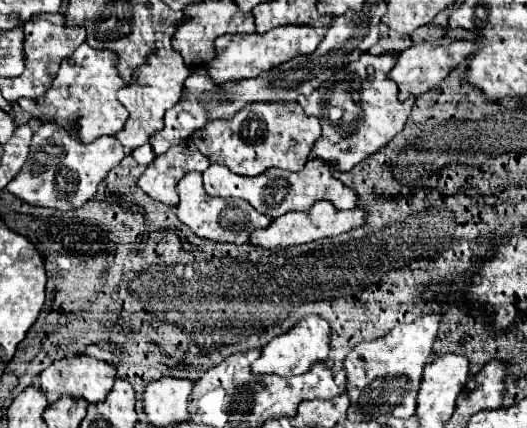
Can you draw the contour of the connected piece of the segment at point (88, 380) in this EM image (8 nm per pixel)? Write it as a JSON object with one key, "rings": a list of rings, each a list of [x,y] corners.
{"rings":[[[64,357],[60,361],[54,361],[48,369],[40,373],[40,389],[48,399],[48,405],[54,405],[60,397],[70,395],[74,399],[84,399],[86,403],[98,403],[104,401],[104,397],[112,391],[116,379],[116,367],[106,361],[72,361],[72,357]]]}

